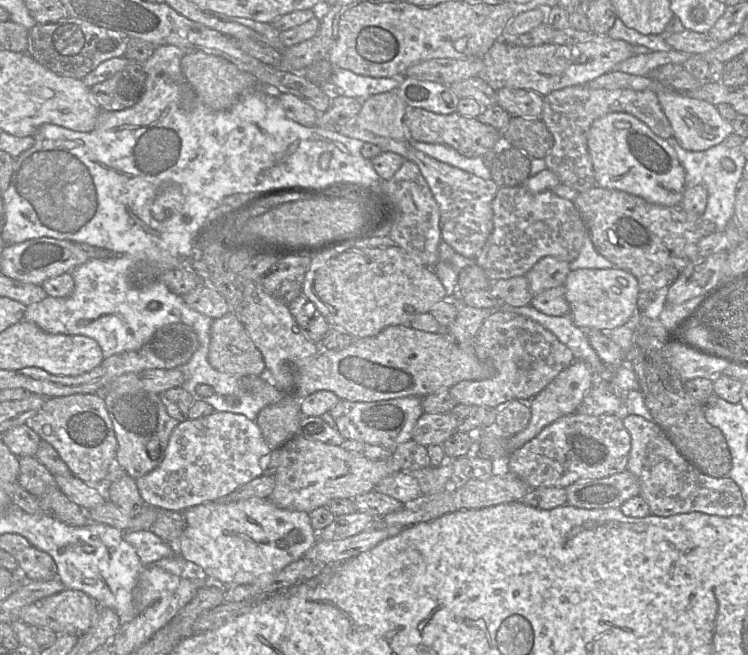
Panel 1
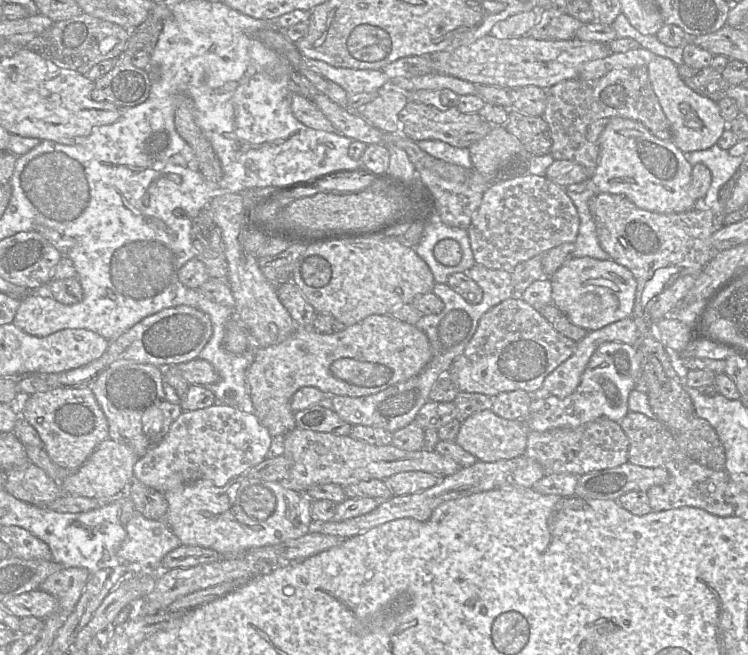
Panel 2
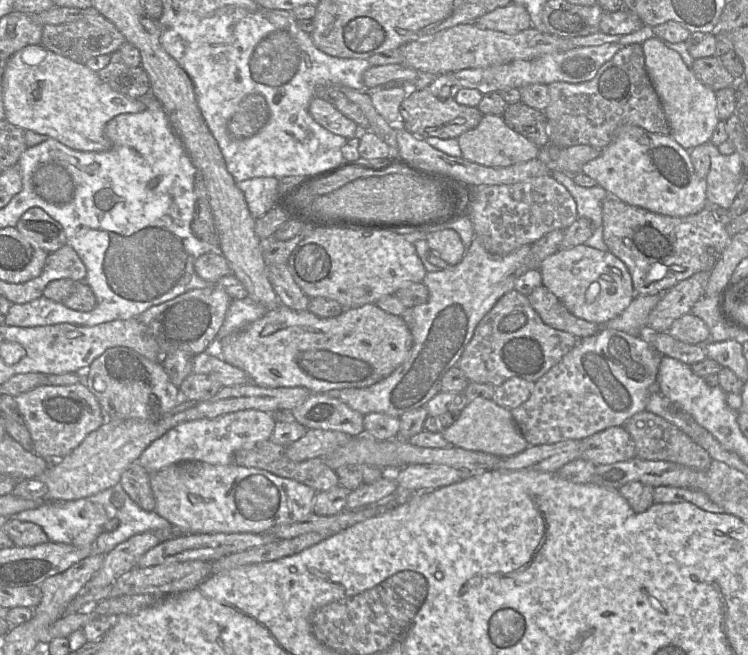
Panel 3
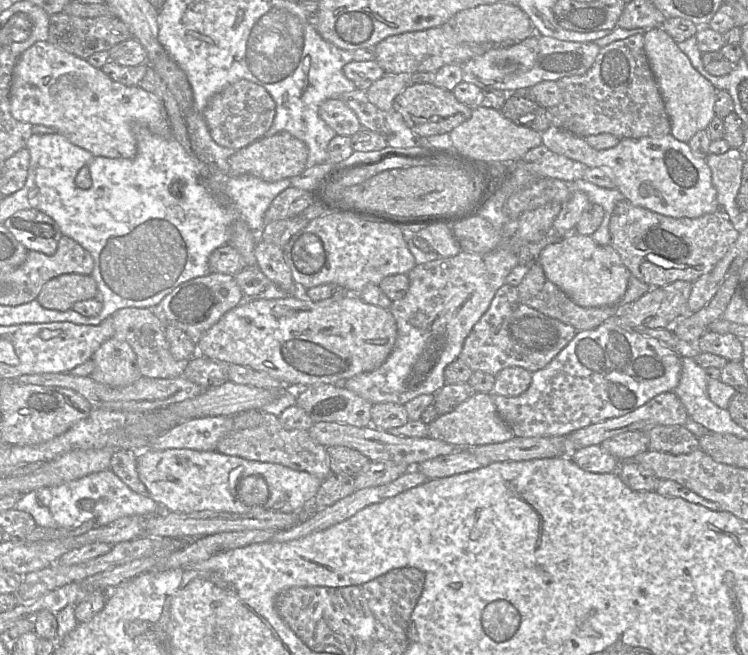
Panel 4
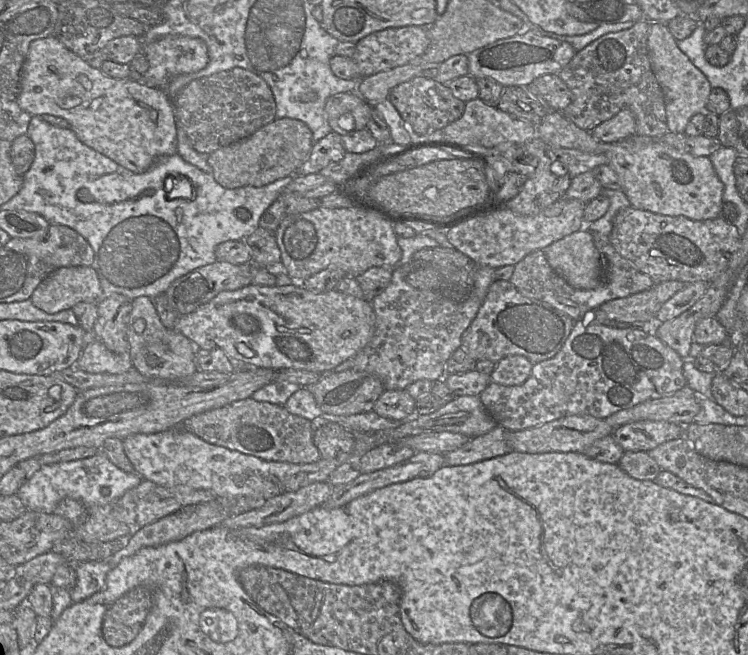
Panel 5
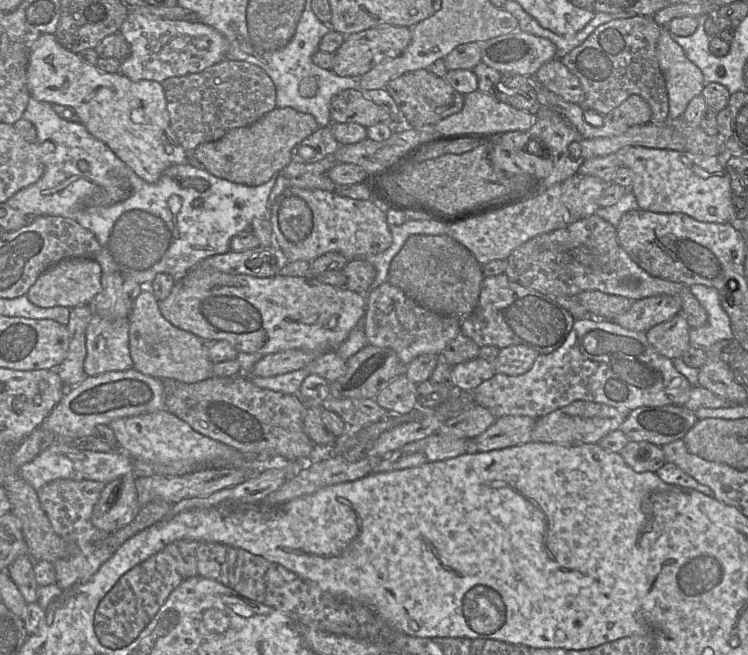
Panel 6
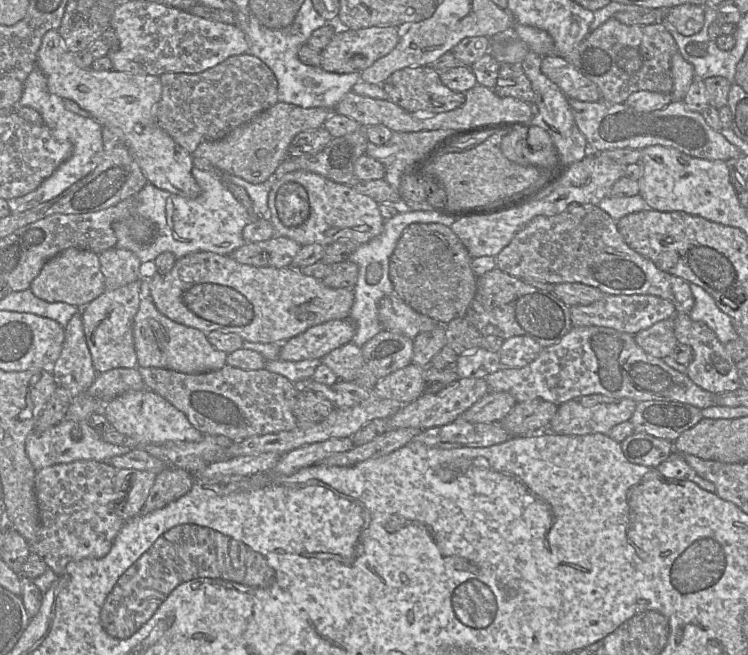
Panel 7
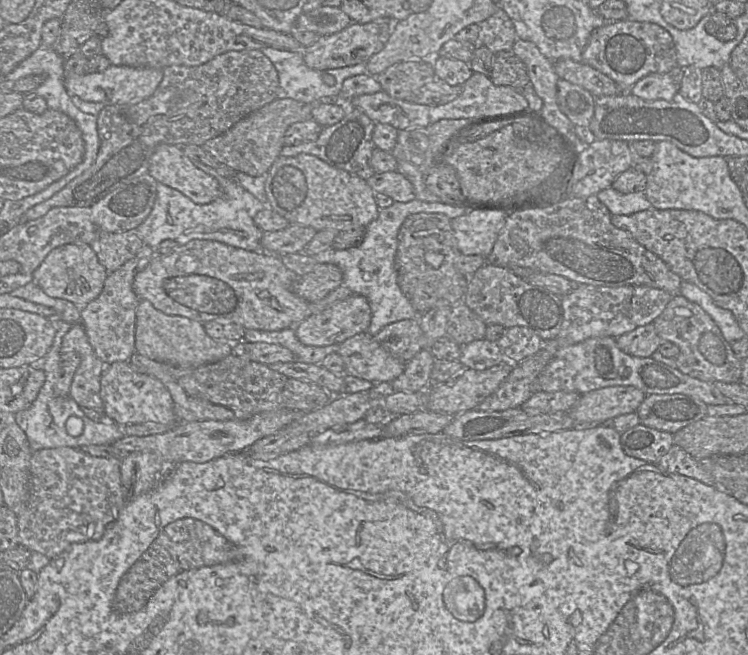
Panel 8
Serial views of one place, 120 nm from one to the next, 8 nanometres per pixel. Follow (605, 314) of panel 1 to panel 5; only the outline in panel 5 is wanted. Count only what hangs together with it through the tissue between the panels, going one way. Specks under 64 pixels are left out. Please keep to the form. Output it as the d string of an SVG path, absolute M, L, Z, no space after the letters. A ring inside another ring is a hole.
M587 229L573 232L543 251L551 268L572 287L588 290L603 283L603 258Z

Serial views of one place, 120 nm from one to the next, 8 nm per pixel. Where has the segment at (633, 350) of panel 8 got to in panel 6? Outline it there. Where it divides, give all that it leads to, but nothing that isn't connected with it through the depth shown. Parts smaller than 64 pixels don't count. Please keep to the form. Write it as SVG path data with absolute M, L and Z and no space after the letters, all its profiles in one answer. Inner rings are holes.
M682 313L659 323L645 332L648 342L661 355L669 358L682 358L690 346L690 326Z

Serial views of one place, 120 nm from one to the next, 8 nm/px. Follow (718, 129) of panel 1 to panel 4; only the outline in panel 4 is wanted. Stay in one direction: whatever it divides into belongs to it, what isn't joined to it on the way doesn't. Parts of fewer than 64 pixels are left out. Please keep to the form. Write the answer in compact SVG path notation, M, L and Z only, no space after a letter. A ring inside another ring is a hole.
M661 27L646 29L644 51L670 121L670 134L680 142L688 143L698 131L706 130L715 117L718 90L694 69L688 57Z

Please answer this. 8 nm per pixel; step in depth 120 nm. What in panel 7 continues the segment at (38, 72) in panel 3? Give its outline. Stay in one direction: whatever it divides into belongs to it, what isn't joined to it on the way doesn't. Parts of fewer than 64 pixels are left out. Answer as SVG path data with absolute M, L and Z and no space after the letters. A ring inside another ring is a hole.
M57 30L45 33L37 53L36 66L45 75L48 90L63 99L76 102L101 126L121 129L126 146L150 184L185 198L198 197L201 187L191 173L192 154L177 144L153 116L152 106L160 101L162 93L160 77L113 69L95 71L80 68L75 63L74 56L63 45Z

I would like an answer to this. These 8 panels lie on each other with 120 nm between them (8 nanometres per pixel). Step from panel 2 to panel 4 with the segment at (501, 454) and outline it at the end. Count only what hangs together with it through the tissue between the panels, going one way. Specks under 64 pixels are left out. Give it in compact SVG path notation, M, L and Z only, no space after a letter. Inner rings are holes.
M475 392L467 400L455 406L451 412L439 415L428 424L428 437L460 448L504 442L514 436L511 427L498 414L492 394L481 392Z

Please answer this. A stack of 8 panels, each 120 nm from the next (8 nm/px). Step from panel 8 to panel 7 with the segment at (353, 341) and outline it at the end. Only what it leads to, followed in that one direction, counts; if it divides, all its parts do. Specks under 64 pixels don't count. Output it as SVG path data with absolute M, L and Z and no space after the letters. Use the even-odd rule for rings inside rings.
M350 341L321 358L322 364L328 366L339 380L354 381L364 360L361 347Z

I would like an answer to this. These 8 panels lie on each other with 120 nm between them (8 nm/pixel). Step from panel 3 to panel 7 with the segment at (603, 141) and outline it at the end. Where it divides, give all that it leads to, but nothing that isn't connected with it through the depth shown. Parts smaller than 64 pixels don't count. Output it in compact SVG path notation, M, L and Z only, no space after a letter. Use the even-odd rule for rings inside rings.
M610 18L590 32L565 59L597 85L601 101L620 104L637 91L670 94L671 58L677 51L674 39L661 23L626 25Z

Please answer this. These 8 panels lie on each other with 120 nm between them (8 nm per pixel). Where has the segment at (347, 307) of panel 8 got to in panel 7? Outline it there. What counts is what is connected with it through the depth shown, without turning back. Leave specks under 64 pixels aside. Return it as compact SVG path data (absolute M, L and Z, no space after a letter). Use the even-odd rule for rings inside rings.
M349 318L312 326L284 342L279 358L285 361L321 359L332 350L352 341L355 326Z

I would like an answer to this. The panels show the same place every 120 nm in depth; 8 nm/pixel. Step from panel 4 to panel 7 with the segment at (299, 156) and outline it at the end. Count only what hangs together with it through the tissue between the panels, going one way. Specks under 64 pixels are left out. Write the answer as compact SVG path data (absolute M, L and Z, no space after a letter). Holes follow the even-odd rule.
M278 101L247 123L234 128L225 137L216 141L201 142L191 154L193 157L207 159L224 172L252 184L259 184L273 177L278 165L288 155L288 147L297 134L322 127L334 112L329 108L302 108Z

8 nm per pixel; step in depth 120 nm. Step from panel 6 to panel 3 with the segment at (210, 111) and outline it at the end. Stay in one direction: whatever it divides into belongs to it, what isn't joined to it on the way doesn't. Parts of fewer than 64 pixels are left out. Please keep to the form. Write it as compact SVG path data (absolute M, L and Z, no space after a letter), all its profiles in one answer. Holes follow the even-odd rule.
M249 94L240 102L227 124L230 138L243 140L256 134L267 122L269 109L261 94Z

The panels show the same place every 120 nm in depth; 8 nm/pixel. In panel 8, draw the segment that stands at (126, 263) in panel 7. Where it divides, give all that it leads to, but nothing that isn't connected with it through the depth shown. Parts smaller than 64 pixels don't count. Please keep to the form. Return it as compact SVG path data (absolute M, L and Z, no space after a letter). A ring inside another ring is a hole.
M134 230L121 233L99 231L90 244L108 273L132 259L143 245L143 241Z

